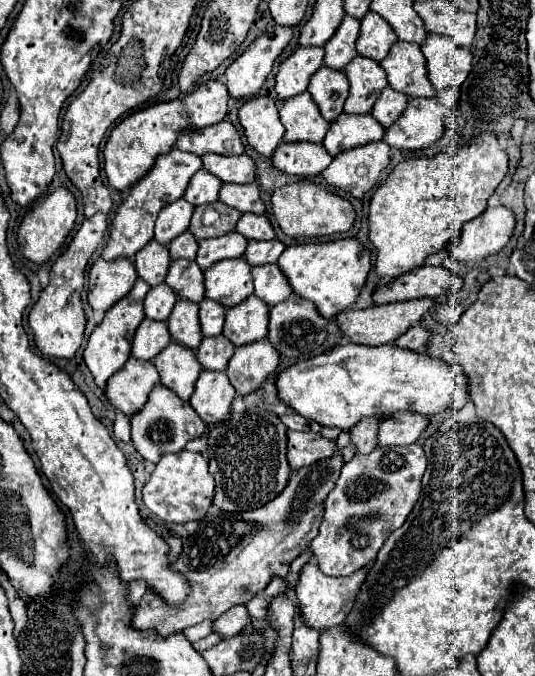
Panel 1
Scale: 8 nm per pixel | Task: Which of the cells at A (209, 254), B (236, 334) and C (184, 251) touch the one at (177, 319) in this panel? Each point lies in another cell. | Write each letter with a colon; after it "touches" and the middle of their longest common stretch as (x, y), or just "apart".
A: apart
B: apart
C: apart

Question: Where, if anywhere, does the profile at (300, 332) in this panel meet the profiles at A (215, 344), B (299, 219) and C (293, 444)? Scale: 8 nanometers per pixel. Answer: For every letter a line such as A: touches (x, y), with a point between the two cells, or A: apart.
A: apart
B: apart
C: apart

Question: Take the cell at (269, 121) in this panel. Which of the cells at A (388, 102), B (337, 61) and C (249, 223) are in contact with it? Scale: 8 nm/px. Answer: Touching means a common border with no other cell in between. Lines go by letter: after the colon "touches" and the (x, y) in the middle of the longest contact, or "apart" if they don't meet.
A: apart
B: apart
C: apart

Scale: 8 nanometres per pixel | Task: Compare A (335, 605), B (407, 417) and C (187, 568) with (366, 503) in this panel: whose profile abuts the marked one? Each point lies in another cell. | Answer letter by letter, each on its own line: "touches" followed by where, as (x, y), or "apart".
A: touches (342, 575)
B: touches (397, 445)
C: touches (323, 506)

